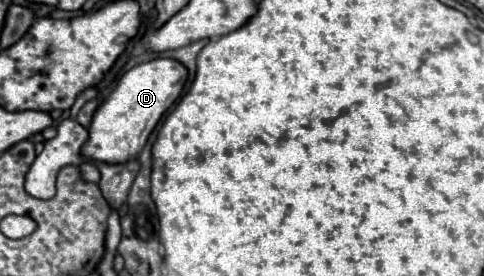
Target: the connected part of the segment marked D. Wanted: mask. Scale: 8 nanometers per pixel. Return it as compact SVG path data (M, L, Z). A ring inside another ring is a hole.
M155 58L127 70L117 88L95 110L89 126L89 138L81 146L81 156L85 160L107 164L123 164L127 160L133 160L143 150L163 112L167 112L181 96L185 80L187 68L181 62L169 58Z

